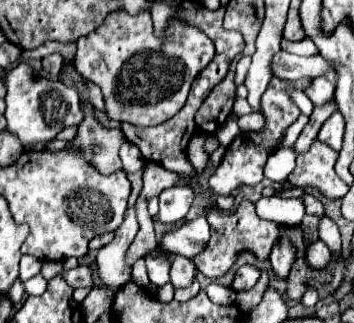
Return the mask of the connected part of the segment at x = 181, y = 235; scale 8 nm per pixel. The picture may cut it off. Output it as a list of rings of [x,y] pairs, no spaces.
[[[196,217],[194,221],[188,221],[176,231],[168,233],[158,247],[168,253],[194,257],[206,249],[208,239],[210,239],[210,225],[206,217]]]

